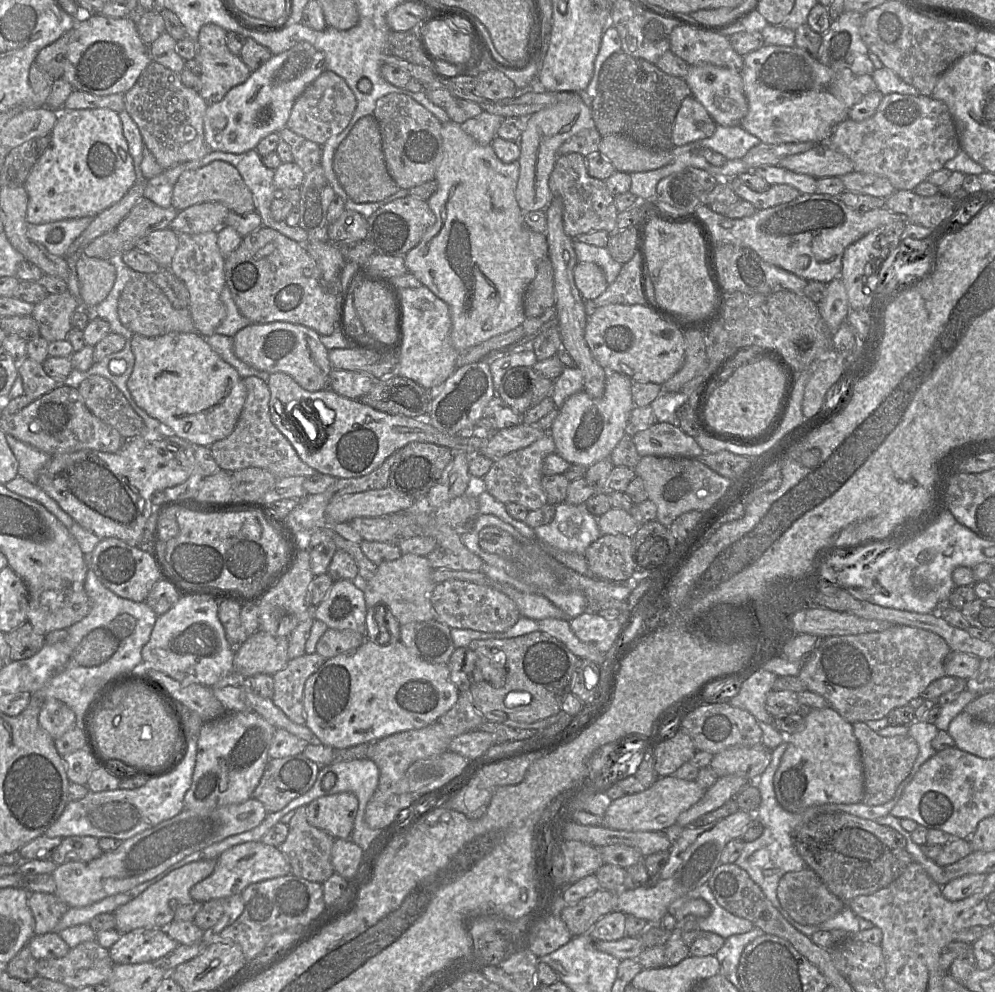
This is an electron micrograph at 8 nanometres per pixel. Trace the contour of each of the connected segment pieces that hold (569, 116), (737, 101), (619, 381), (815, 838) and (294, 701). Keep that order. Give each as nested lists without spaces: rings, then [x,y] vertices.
[[[574,96],[552,107],[542,109],[528,119],[527,127],[518,141],[520,147],[519,178],[515,197],[522,212],[545,210],[552,201],[549,177],[558,157],[559,147],[580,131],[595,127],[589,100]]]
[[[699,64],[690,66],[684,80],[692,96],[704,106],[717,125],[726,127],[740,125],[748,112],[748,102],[740,73],[711,64]]]
[[[604,369],[606,373],[605,392],[601,398],[589,396],[585,390],[566,399],[550,430],[556,446],[556,453],[570,464],[580,464],[588,468],[596,462],[611,456],[623,435],[634,408],[632,398],[633,381],[615,371]]]
[[[842,811],[822,813],[798,825],[792,830],[792,840],[808,868],[813,870],[829,891],[846,905],[855,897],[871,895],[888,886],[913,862],[905,838],[895,829],[881,825],[875,820],[864,819]]]
[[[314,652],[288,661],[287,665],[273,675],[273,703],[285,715],[299,725],[305,725],[303,694],[306,680],[325,662],[326,658]]]

